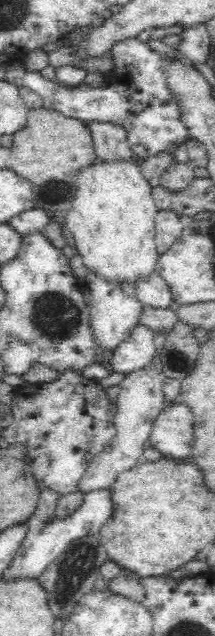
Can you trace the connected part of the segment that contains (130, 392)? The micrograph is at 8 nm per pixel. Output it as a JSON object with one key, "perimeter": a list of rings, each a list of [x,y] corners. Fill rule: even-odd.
{"perimeter":[[[152,365],[145,370],[132,370],[118,384],[120,391],[115,403],[117,410],[114,416],[118,436],[105,450],[91,458],[77,483],[77,492],[84,495],[95,490],[111,487],[120,472],[133,468],[133,465],[139,462],[138,458],[144,450],[143,444],[150,437],[157,415],[167,404],[162,388],[165,377],[159,367]]]}

